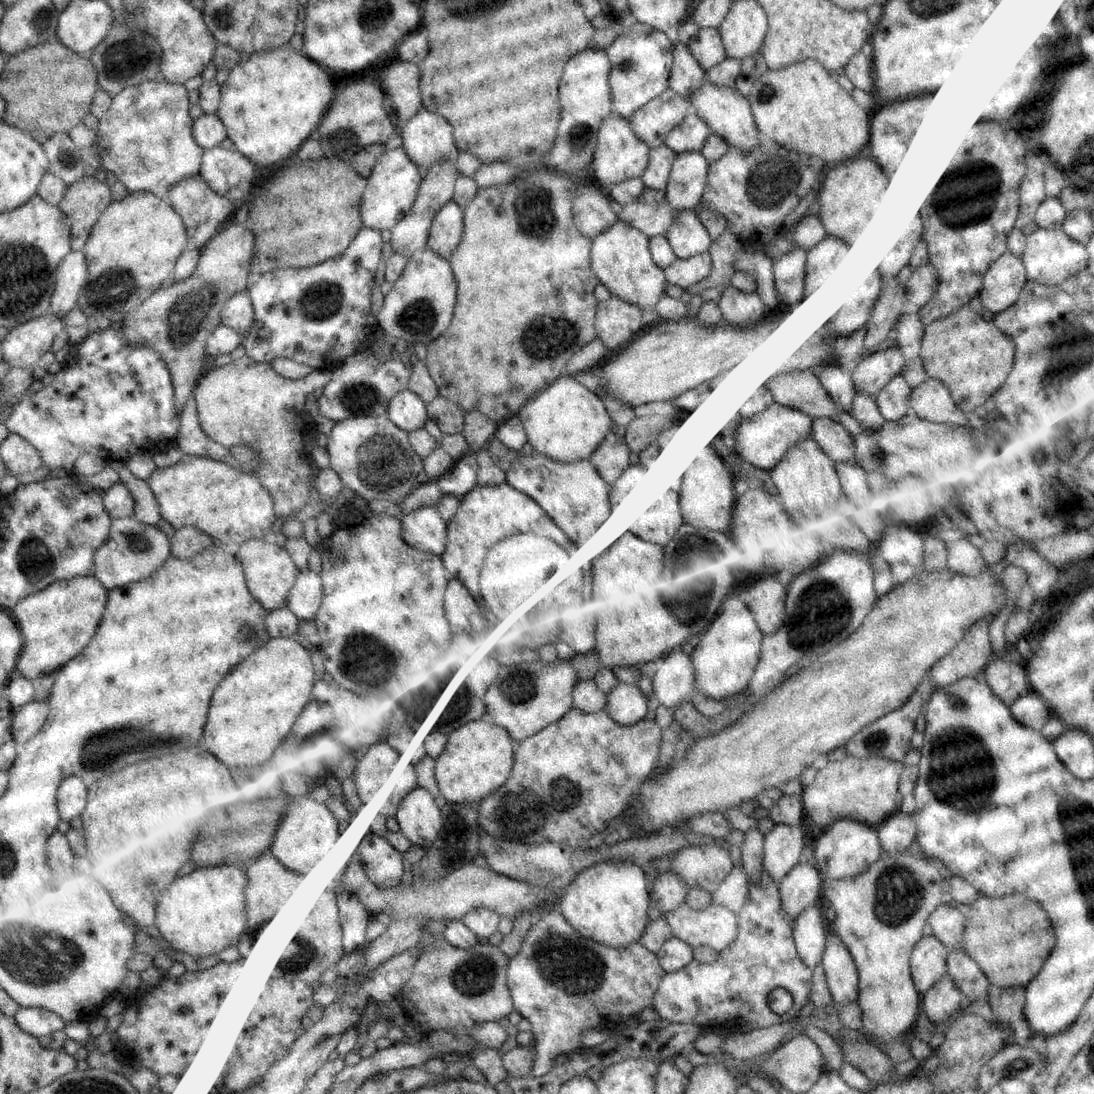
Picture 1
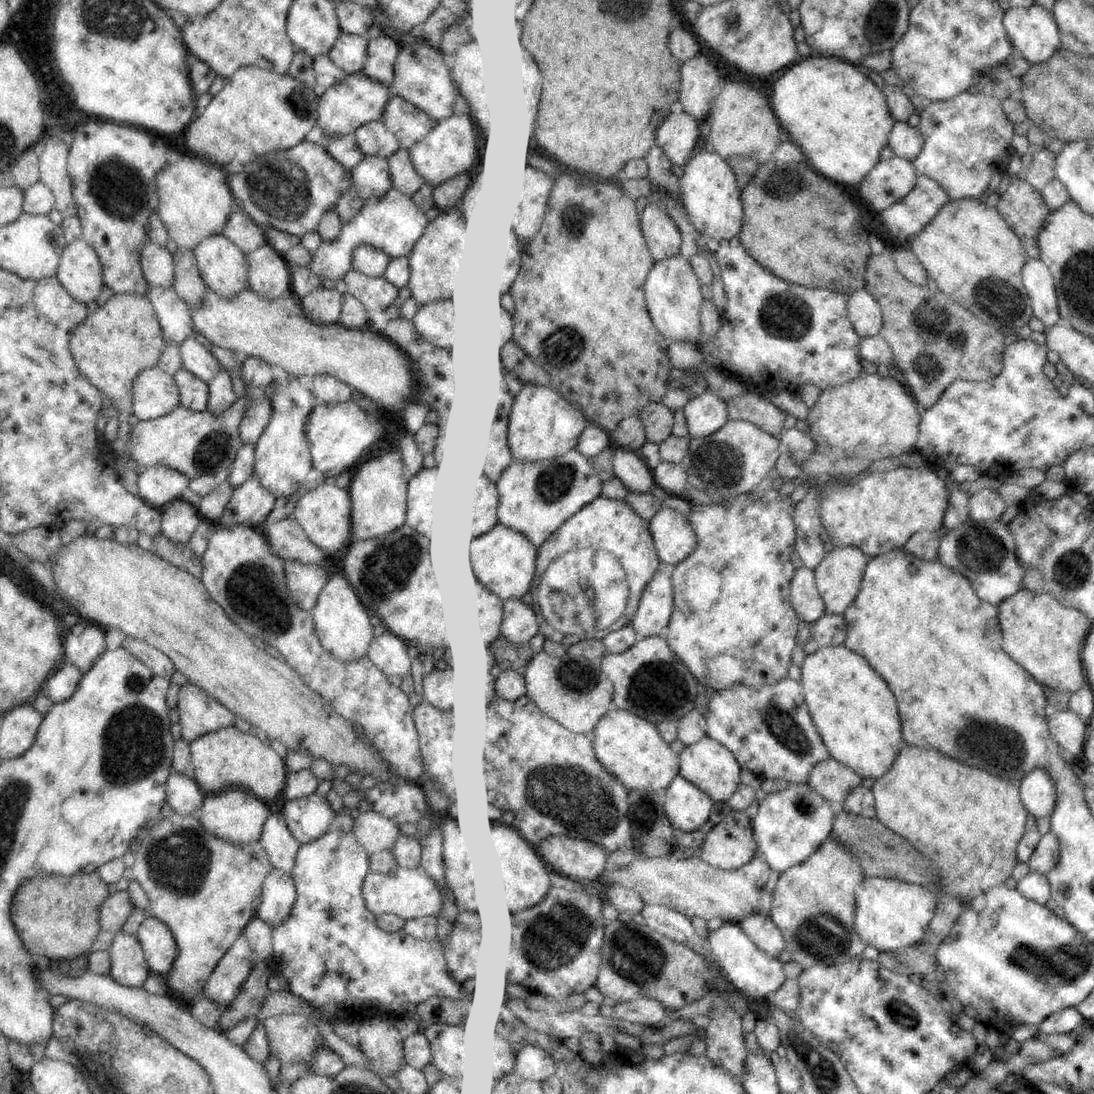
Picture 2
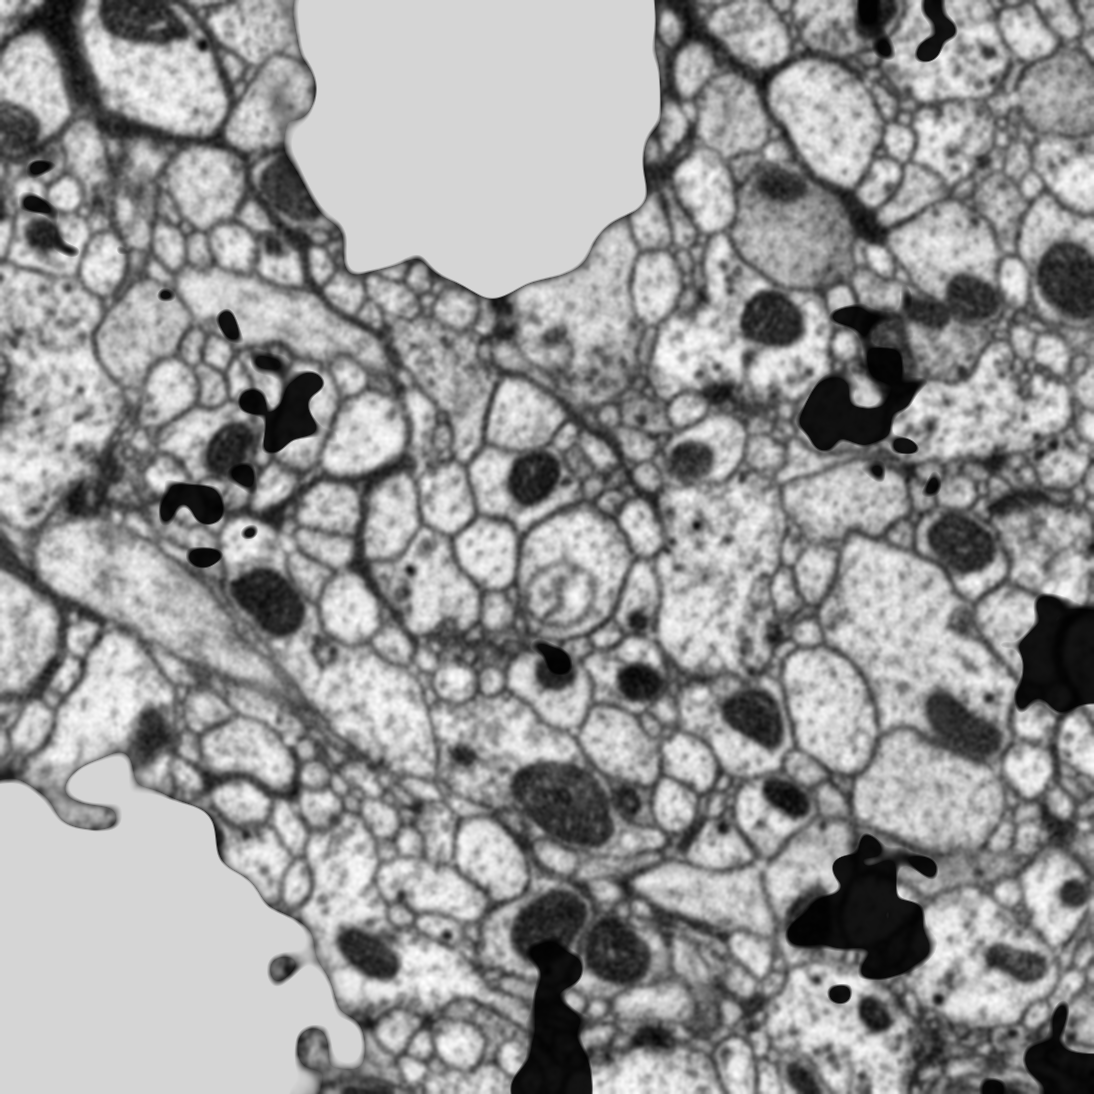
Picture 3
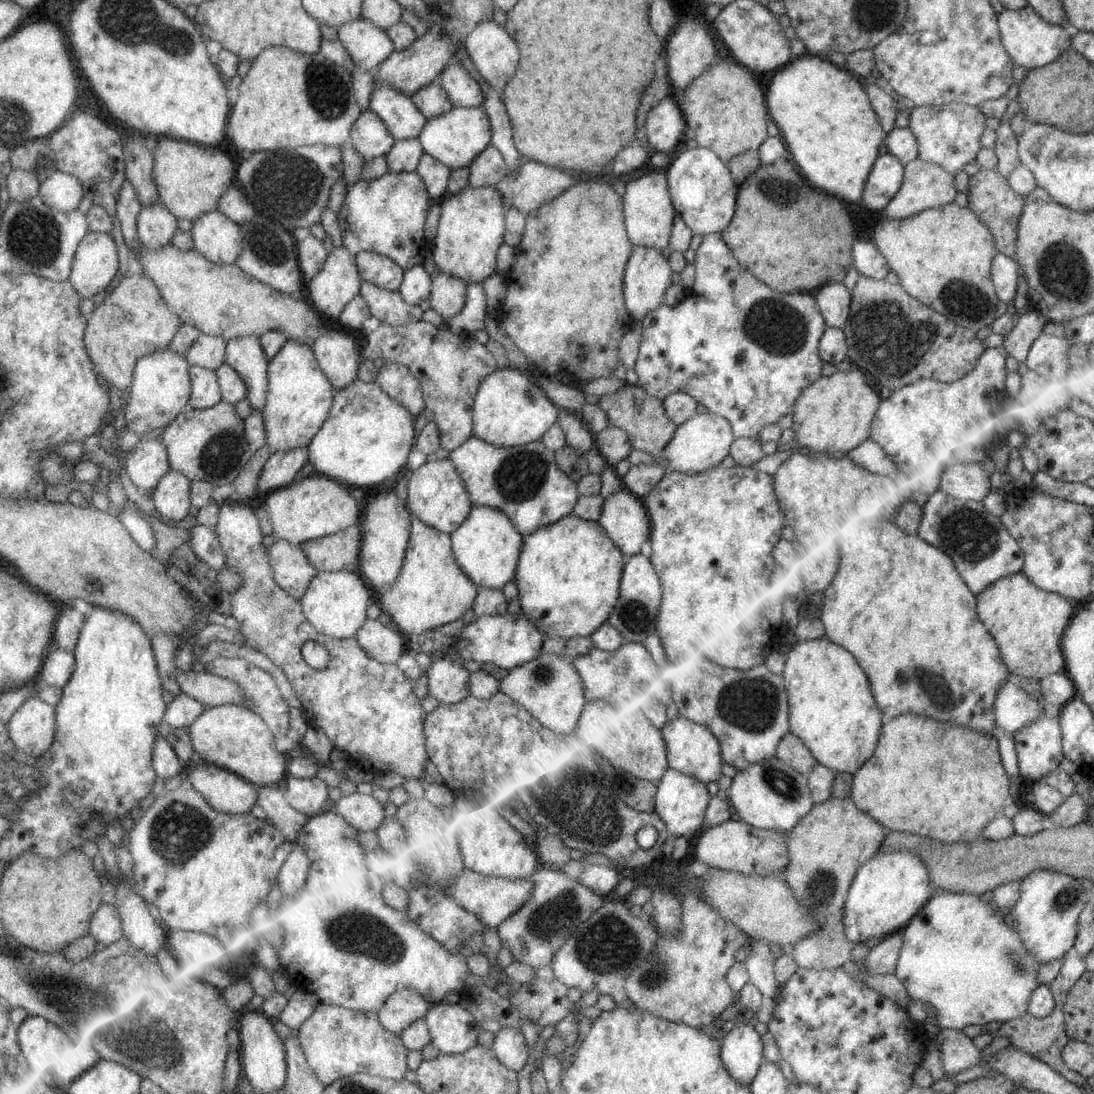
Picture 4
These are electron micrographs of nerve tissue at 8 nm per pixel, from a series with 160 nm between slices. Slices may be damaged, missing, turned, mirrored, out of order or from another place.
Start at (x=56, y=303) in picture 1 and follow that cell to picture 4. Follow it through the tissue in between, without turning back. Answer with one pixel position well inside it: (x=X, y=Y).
(x=1004, y=270)

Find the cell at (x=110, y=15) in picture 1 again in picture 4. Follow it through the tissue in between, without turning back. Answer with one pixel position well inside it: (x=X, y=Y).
(x=1031, y=43)

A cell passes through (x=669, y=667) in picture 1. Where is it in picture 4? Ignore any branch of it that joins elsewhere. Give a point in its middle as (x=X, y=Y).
(x=386, y=646)

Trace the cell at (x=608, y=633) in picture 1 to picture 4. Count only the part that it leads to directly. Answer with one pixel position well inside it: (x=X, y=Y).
(x=431, y=591)

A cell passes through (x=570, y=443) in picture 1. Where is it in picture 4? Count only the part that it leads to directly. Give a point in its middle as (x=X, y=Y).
(x=509, y=410)

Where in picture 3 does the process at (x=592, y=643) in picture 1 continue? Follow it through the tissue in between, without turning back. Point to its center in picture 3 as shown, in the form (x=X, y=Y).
(x=497, y=614)

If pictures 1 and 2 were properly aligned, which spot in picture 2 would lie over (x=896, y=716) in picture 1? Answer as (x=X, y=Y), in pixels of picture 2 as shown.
(x=195, y=699)

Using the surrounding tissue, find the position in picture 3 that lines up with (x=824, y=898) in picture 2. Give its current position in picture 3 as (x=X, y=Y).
(x=806, y=898)

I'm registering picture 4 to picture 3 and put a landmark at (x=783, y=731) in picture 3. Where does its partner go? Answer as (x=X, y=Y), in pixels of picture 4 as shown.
(x=789, y=727)

